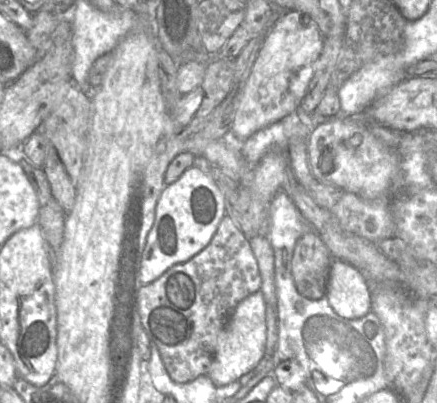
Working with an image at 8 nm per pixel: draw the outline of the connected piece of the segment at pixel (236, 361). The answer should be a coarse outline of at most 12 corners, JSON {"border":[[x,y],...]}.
{"border":[[256,291],[230,313],[207,376],[225,386],[254,369],[266,346]]}

